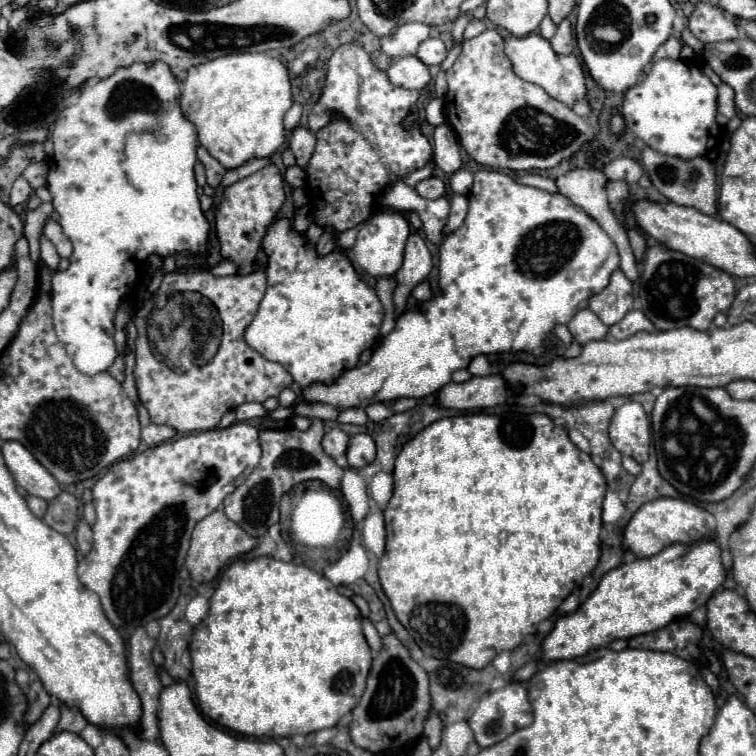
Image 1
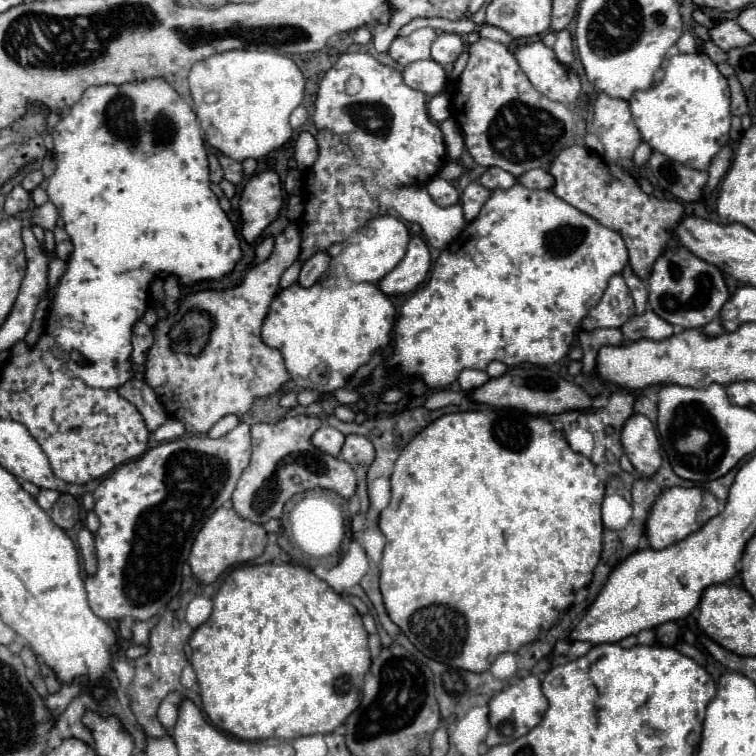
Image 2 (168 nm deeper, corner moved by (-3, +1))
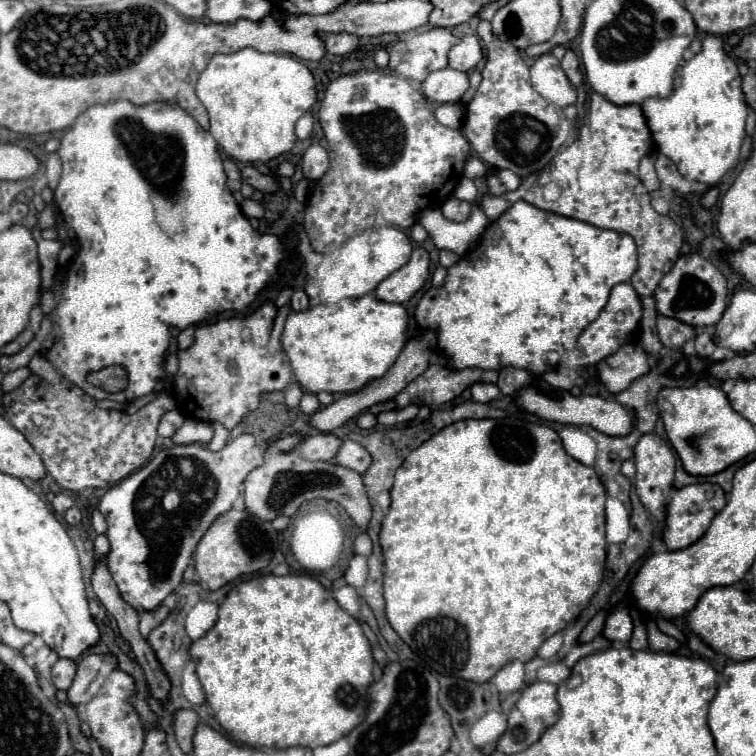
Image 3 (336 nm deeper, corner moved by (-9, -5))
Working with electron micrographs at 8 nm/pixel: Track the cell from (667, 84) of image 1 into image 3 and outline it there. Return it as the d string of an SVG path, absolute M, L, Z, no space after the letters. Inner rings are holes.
M708 35L702 41L702 51L682 67L682 85L670 97L652 97L642 109L660 153L672 157L686 179L716 185L736 165L746 137L748 105L736 61L724 51L720 37Z

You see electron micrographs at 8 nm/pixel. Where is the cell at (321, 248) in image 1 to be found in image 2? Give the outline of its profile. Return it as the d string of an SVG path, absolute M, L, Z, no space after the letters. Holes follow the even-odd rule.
M316 251L316 253L302 265L298 283L304 285L304 287L314 285L314 283L328 271L328 265L330 265L330 255L328 255L326 251Z

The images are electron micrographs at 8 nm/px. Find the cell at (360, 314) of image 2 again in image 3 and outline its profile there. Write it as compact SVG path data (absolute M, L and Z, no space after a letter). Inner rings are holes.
M372 293L358 299L342 299L338 305L326 307L316 305L306 311L292 311L286 319L286 327L282 333L282 349L286 351L292 371L300 387L308 393L352 393L362 389L366 383L382 377L396 357L400 355L408 333L408 311L398 303L378 301Z

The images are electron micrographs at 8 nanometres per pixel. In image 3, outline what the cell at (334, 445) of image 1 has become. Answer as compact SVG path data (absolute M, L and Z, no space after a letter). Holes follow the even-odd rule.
M318 433L304 439L304 443L298 447L298 455L306 461L330 461L340 443L342 441L332 433Z

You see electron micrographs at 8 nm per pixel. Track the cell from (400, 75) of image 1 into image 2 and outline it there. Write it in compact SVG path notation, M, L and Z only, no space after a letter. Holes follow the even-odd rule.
M422 59L406 65L402 79L408 87L414 87L416 91L422 91L426 95L436 95L446 85L446 73L442 65L432 59Z

